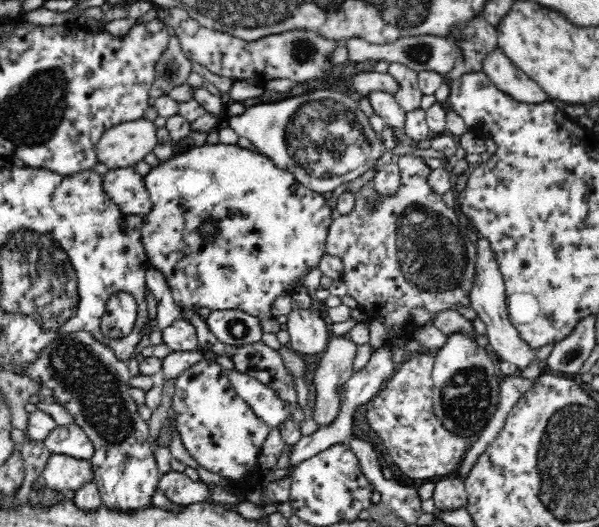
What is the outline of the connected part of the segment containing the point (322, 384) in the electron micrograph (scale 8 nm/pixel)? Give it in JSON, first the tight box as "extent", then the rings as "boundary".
{"extent":[311,336,357,426],"boundary":[[[345,336],[330,338],[323,358],[311,377],[316,390],[312,417],[317,424],[329,426],[335,420],[341,408],[339,395],[354,373],[353,360],[357,356],[357,347],[353,340]]]}

